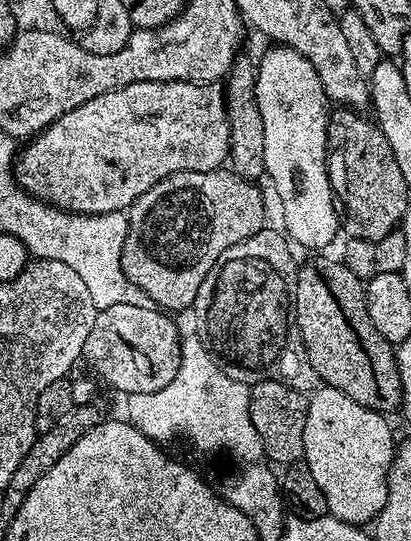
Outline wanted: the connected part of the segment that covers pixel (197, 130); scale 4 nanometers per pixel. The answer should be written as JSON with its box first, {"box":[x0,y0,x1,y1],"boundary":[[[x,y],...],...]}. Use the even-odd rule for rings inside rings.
{"box":[16,82,230,216],"boundary":[[[138,82],[76,106],[46,125],[30,142],[17,157],[16,184],[35,201],[43,201],[68,213],[96,216],[102,212],[126,212],[137,196],[174,172],[221,169],[230,154],[230,122],[223,89],[213,83]]]}

